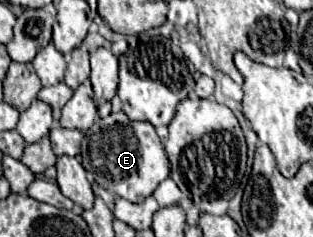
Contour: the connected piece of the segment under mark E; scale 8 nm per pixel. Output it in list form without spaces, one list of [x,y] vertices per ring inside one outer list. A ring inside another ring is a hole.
[[[123,111],[109,113],[87,129],[81,143],[81,157],[83,167],[101,187],[131,203],[143,203],[169,177],[169,159],[155,127],[151,123],[133,123]]]

